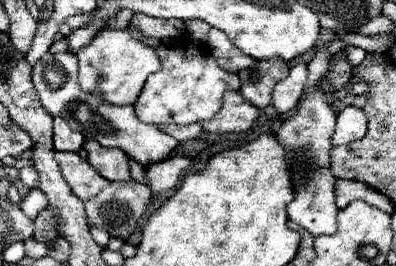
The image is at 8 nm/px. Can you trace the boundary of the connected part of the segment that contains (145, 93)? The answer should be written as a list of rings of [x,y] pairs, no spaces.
[[[189,42],[177,48],[177,54],[159,54],[161,70],[157,76],[149,76],[133,108],[145,124],[191,124],[209,120],[221,110],[221,98],[225,90],[237,90],[241,86],[237,74],[219,68],[215,56],[207,56],[203,48]]]

